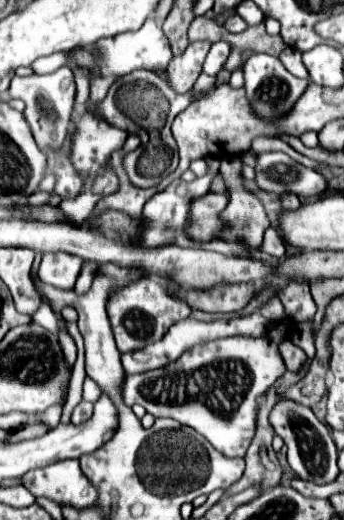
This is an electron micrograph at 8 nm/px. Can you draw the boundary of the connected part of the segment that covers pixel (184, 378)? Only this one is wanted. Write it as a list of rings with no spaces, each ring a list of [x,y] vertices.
[[[270,323],[270,333],[262,337],[262,341],[250,341],[250,337],[224,337],[214,341],[204,341],[182,353],[174,363],[154,369],[124,375],[120,385],[124,405],[132,407],[140,403],[154,417],[172,417],[182,425],[196,429],[202,437],[206,437],[214,449],[224,453],[226,457],[244,457],[256,429],[256,397],[266,393],[274,381],[284,373],[284,361],[278,353],[278,343],[286,339],[290,323]]]

